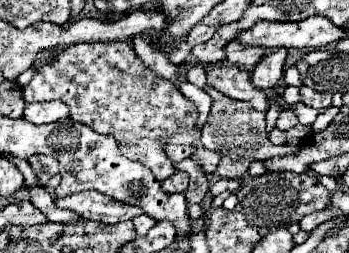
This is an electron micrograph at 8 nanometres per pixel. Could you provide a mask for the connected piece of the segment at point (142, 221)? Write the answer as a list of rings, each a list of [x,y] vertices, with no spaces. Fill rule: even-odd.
[[[142,214],[138,218],[132,218],[132,222],[134,222],[134,228],[136,228],[136,234],[140,234],[140,236],[144,236],[156,224],[156,220],[146,216],[146,214]]]

